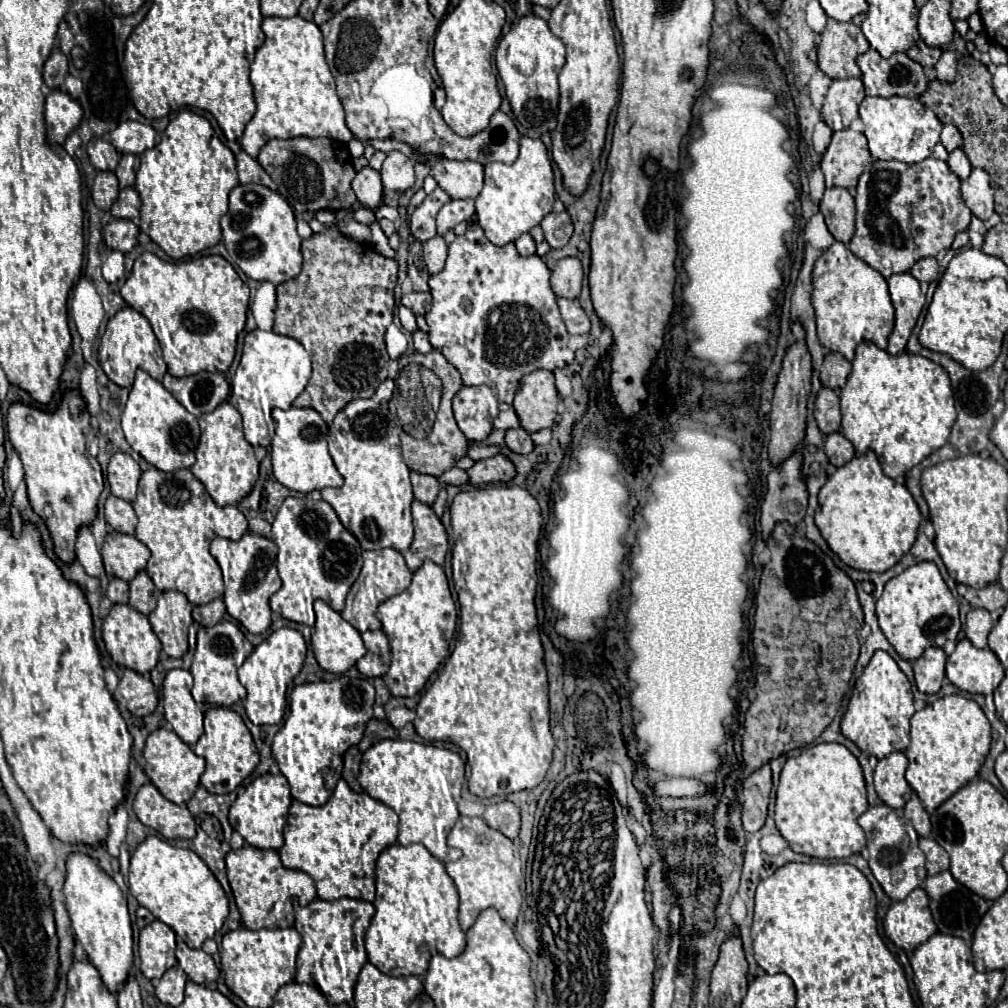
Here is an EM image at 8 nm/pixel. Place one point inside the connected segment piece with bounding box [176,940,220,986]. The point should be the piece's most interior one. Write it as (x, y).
(199, 967)

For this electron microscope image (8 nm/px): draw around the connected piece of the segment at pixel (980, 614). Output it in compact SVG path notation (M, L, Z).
M984 608L970 610L968 616L966 616L966 624L964 624L966 638L968 638L976 648L986 648L986 638L988 638L988 634L990 634L992 626L994 626L994 622L992 622L988 610L984 610Z

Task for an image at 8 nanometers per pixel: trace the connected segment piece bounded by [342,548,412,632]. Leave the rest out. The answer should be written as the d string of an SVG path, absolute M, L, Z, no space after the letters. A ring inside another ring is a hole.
M392 548L364 552L362 558L364 558L364 566L362 566L358 580L354 582L354 586L350 588L350 592L346 596L346 606L342 610L342 618L346 622L350 622L358 632L368 632L368 630L380 630L382 628L380 620L376 618L376 608L384 600L404 592L412 582L412 572L408 570L402 554L392 550Z

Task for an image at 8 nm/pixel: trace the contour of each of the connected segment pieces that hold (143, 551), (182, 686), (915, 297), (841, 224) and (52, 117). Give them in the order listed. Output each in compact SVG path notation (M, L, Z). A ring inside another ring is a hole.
M110 530L102 546L102 558L108 576L130 582L138 572L146 568L150 550L140 540Z
M180 668L170 670L162 685L165 720L190 748L204 732L204 712L192 697L192 687L192 674Z
M892 274L888 278L890 286L890 296L892 304L896 310L896 326L890 334L890 344L888 344L888 354L896 356L906 350L906 342L910 338L912 328L916 326L916 320L924 308L924 294L920 292L920 284L912 274Z
M826 188L824 198L820 202L820 210L826 218L826 226L830 234L842 242L848 244L854 234L854 218L856 218L856 206L854 198L846 188Z
M52 90L46 98L46 142L64 144L66 136L82 120L80 104L64 90Z

